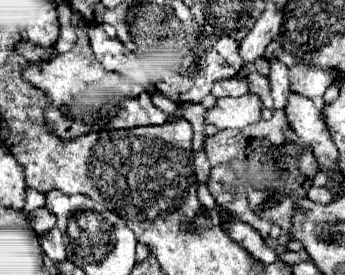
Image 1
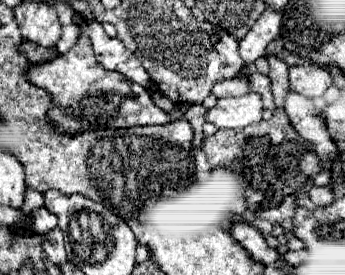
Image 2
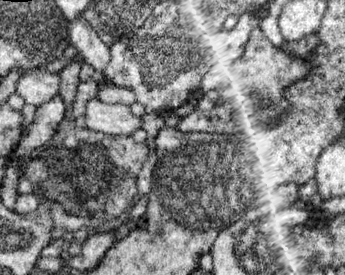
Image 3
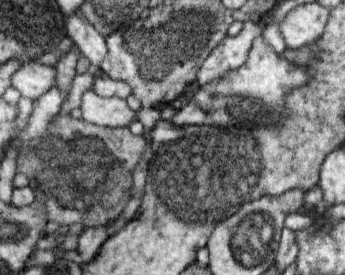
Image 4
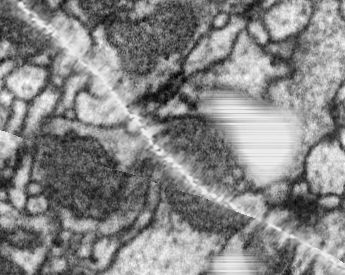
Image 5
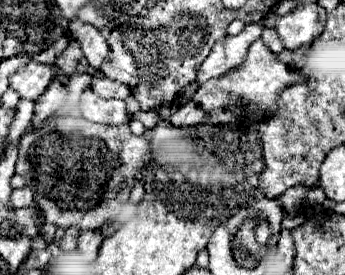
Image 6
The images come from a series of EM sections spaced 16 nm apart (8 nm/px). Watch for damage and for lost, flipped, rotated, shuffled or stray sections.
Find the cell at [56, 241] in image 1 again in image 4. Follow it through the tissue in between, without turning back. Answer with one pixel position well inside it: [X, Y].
[287, 254]

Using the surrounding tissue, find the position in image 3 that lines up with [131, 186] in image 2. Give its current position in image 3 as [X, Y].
[217, 193]

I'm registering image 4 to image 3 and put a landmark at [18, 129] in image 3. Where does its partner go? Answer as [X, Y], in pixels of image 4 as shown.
[14, 122]

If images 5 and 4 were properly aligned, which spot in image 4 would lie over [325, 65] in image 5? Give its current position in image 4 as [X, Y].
[340, 73]

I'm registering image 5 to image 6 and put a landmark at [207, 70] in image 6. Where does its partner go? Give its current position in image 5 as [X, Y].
[192, 62]

